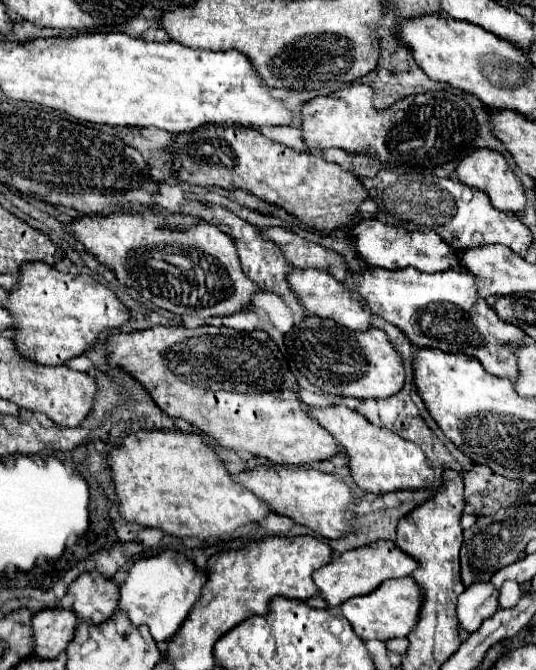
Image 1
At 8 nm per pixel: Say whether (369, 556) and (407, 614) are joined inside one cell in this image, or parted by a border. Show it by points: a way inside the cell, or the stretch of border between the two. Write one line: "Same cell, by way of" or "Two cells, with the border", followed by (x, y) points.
Two cells, with the border (339, 608), (349, 598), (370, 594), (387, 580), (410, 576)

